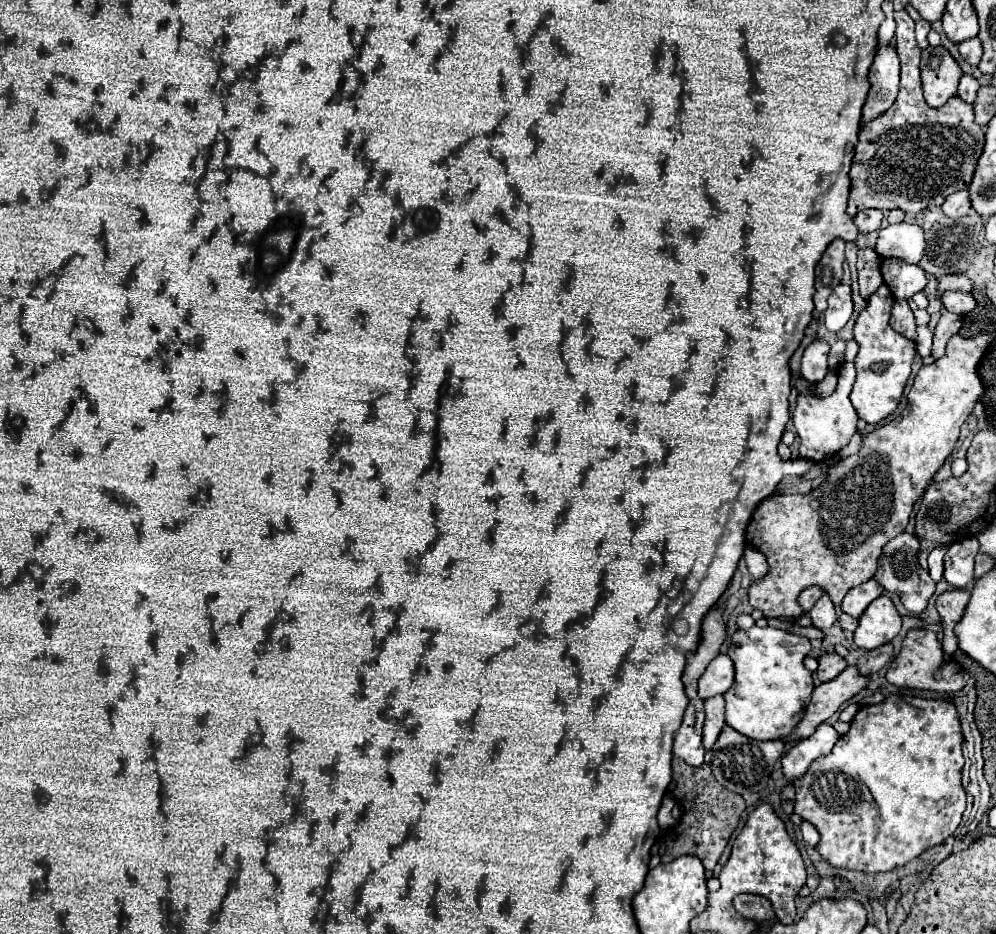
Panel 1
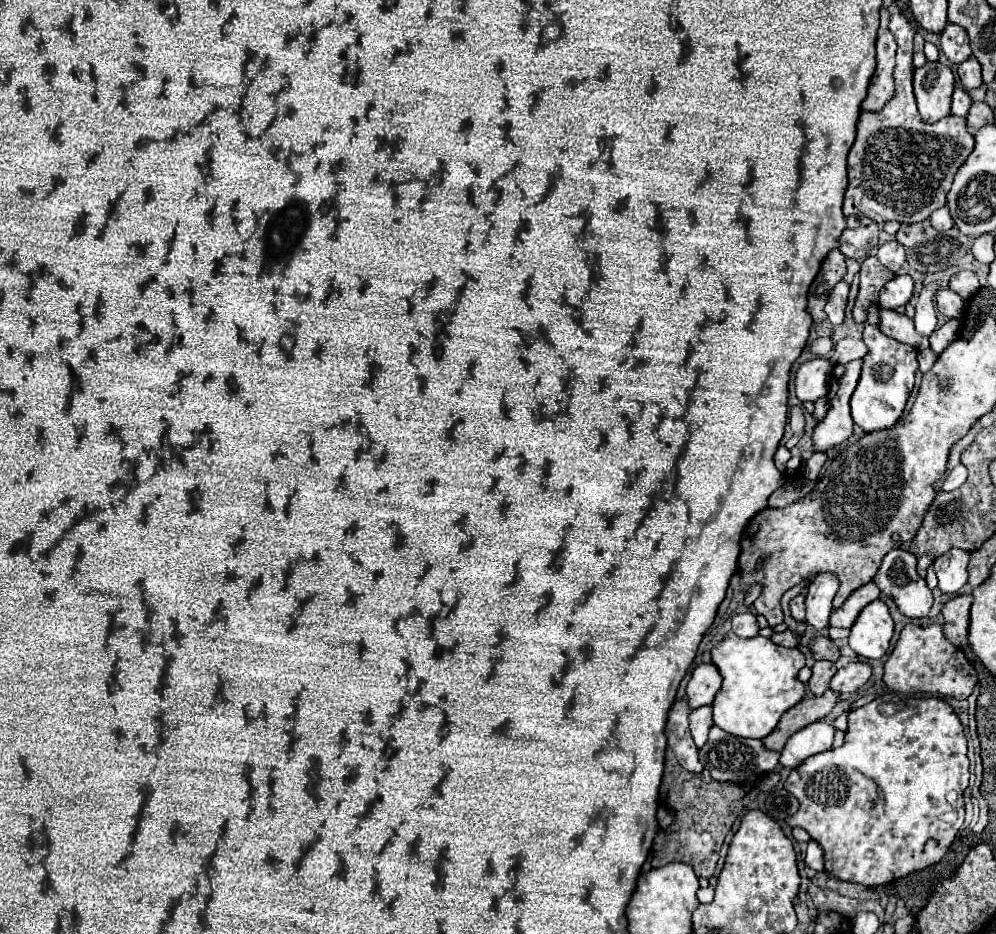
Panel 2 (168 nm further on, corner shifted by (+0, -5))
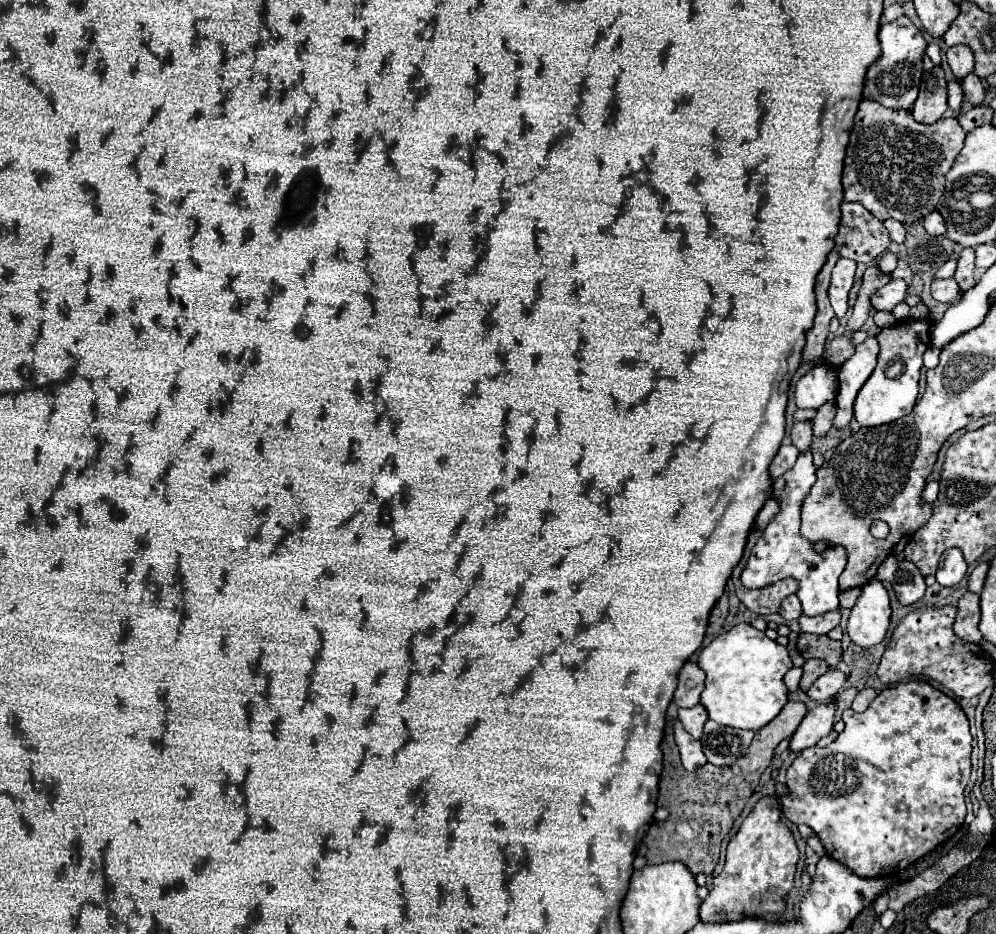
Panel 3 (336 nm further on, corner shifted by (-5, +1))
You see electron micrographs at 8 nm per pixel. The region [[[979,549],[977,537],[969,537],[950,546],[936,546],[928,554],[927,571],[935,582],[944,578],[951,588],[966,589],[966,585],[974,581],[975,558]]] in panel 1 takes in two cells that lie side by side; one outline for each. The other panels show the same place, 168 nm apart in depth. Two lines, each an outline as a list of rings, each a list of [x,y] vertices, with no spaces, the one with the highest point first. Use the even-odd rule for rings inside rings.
[[[977,537],[958,541],[948,546],[944,554],[943,578],[951,588],[966,589],[966,585],[974,581],[974,566],[980,542]]]
[[[940,545],[936,546],[936,548],[928,554],[927,571],[929,572],[930,577],[932,577],[932,580],[934,580],[935,582],[940,582],[943,578],[944,554],[946,554],[947,550],[947,545]]]

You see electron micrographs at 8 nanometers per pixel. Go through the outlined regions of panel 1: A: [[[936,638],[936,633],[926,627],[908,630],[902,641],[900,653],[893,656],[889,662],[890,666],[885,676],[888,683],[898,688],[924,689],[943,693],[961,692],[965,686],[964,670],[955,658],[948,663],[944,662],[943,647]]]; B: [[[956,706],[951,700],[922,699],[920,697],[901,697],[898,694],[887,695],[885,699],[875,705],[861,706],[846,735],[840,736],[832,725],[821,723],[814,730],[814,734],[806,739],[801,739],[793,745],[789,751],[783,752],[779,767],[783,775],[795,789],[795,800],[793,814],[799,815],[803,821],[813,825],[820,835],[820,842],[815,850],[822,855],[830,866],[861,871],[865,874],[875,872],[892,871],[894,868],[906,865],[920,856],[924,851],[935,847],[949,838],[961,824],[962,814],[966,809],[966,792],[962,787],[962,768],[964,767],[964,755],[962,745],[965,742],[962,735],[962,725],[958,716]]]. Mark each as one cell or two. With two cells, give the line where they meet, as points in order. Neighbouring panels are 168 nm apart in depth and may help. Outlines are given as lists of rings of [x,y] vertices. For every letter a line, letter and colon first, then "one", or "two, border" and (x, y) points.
A: one
B: two, border (840, 736), (826, 754), (818, 756), (801, 776), (790, 782)

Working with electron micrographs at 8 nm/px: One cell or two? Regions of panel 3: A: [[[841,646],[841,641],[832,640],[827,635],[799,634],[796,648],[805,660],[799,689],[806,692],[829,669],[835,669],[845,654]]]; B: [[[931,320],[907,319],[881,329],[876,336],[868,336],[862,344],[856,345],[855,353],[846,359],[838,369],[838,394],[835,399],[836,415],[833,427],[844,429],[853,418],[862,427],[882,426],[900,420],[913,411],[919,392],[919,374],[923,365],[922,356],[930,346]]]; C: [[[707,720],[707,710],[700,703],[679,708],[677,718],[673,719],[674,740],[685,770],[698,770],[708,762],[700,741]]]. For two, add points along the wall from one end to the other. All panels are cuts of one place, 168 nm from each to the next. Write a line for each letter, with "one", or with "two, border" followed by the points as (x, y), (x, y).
A: two, border (805, 660), (813, 657), (820, 658), (830, 668)
B: two, border (876, 336), (879, 346), (877, 360), (873, 371), (856, 394), (852, 407), (854, 417)
C: two, border (678, 718), (682, 727), (692, 737), (699, 740)

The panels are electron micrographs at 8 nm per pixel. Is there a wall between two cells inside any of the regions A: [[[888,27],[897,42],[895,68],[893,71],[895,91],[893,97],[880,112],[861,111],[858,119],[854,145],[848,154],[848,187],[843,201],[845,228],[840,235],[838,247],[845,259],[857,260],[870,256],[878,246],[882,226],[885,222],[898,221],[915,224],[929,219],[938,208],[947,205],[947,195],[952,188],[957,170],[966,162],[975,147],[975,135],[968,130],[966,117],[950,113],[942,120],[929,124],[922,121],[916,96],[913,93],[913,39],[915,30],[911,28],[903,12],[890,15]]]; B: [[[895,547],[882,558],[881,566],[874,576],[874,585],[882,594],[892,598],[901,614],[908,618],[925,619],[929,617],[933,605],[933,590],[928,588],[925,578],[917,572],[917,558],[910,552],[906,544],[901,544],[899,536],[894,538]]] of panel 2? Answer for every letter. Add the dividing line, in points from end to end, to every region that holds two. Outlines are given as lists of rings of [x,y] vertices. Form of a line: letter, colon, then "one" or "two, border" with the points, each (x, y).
A: two, border (845, 217), (851, 214), (863, 214), (881, 226)
B: one

